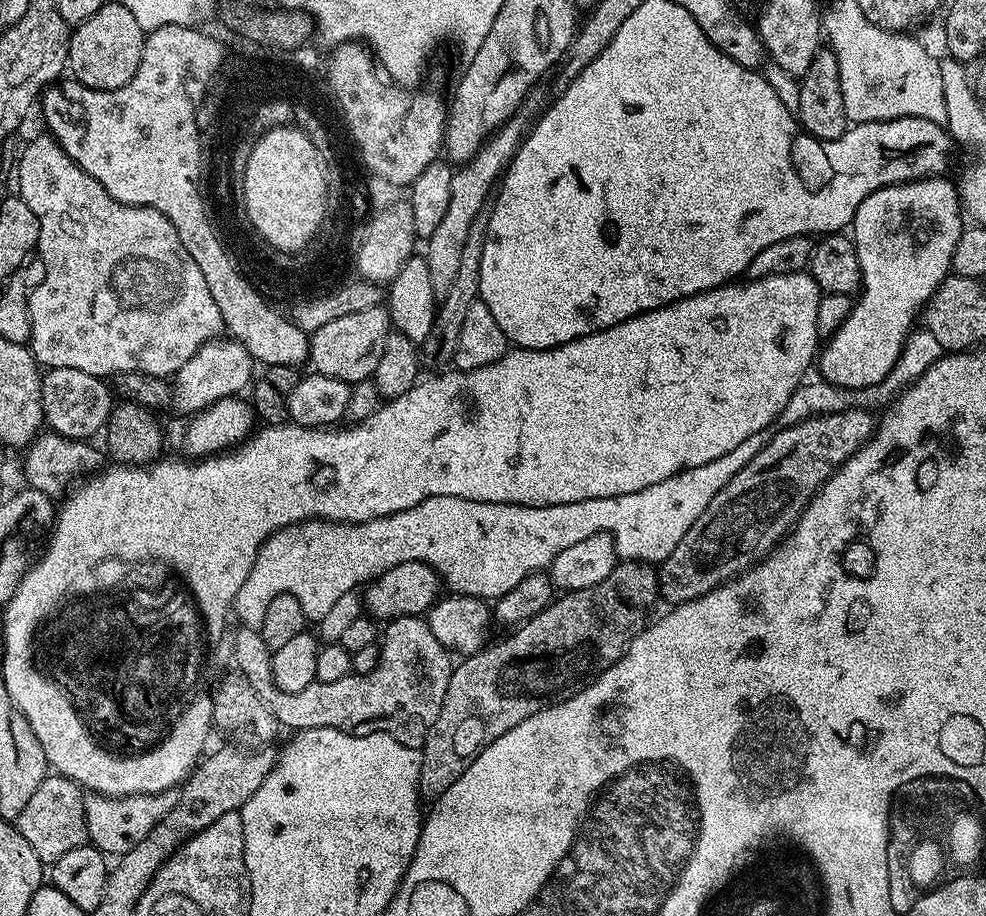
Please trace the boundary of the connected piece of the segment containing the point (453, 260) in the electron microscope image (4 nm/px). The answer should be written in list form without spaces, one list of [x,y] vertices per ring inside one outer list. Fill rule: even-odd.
[[[536,94],[525,96],[523,104],[518,109],[518,114],[510,117],[501,128],[496,129],[488,137],[488,141],[478,150],[478,154],[474,154],[474,158],[470,158],[453,171],[450,202],[447,203],[446,214],[443,215],[442,222],[439,222],[438,226],[435,227],[434,234],[430,234],[426,239],[426,246],[428,246],[426,259],[430,266],[430,286],[434,286],[437,297],[444,296],[446,290],[450,290],[450,282],[454,282],[458,271],[458,265],[462,258],[462,246],[466,246],[470,226],[474,226],[476,215],[485,211],[494,185],[503,177],[509,162],[516,155],[516,151],[520,148],[521,142],[529,131],[530,121],[534,114],[541,111],[541,108],[542,103],[540,104]]]

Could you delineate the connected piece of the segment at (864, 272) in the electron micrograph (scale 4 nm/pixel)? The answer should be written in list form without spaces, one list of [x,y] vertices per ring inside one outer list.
[[[944,176],[891,184],[882,190],[874,190],[874,194],[870,194],[862,206],[858,206],[850,225],[850,235],[858,250],[862,287],[855,297],[852,313],[842,322],[842,326],[838,326],[827,337],[825,344],[828,345],[819,349],[819,375],[824,381],[839,388],[869,388],[882,383],[892,373],[908,334],[917,323],[918,313],[952,272],[954,246],[958,246],[960,233],[966,227],[965,221],[960,221],[960,216],[962,205],[957,185],[953,181],[951,184]]]

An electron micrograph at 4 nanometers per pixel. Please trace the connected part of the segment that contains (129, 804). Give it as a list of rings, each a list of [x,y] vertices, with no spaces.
[[[179,787],[168,788],[154,795],[123,797],[104,796],[96,792],[85,793],[83,809],[86,811],[89,843],[106,856],[114,854],[113,857],[118,858],[128,853],[174,808],[179,797]]]

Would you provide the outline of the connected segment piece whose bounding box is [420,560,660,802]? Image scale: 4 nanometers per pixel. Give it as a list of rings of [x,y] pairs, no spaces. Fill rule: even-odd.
[[[620,560],[614,566],[614,570],[610,570],[610,574],[602,582],[577,592],[563,593],[555,602],[544,607],[537,616],[524,621],[515,630],[509,631],[512,633],[505,640],[500,640],[497,644],[489,643],[478,652],[465,655],[461,659],[464,661],[461,664],[459,661],[452,669],[450,686],[446,686],[446,698],[442,698],[442,710],[439,711],[438,718],[434,718],[434,726],[430,726],[428,737],[424,739],[422,745],[422,751],[420,752],[421,797],[425,801],[434,802],[439,796],[446,794],[446,790],[450,790],[450,786],[454,786],[454,782],[458,782],[458,778],[462,778],[462,774],[466,774],[466,770],[472,765],[473,760],[480,755],[480,751],[486,746],[493,744],[502,734],[506,734],[506,730],[514,730],[514,726],[518,726],[518,722],[526,722],[526,718],[538,714],[543,708],[549,708],[551,704],[559,704],[562,700],[569,700],[575,692],[581,692],[587,684],[591,684],[597,676],[602,675],[611,664],[618,662],[618,658],[622,658],[625,652],[627,652],[630,642],[649,623],[650,615],[648,616],[648,611],[655,604],[658,604],[660,583],[656,574],[657,569],[651,564],[646,564],[639,560]]]

